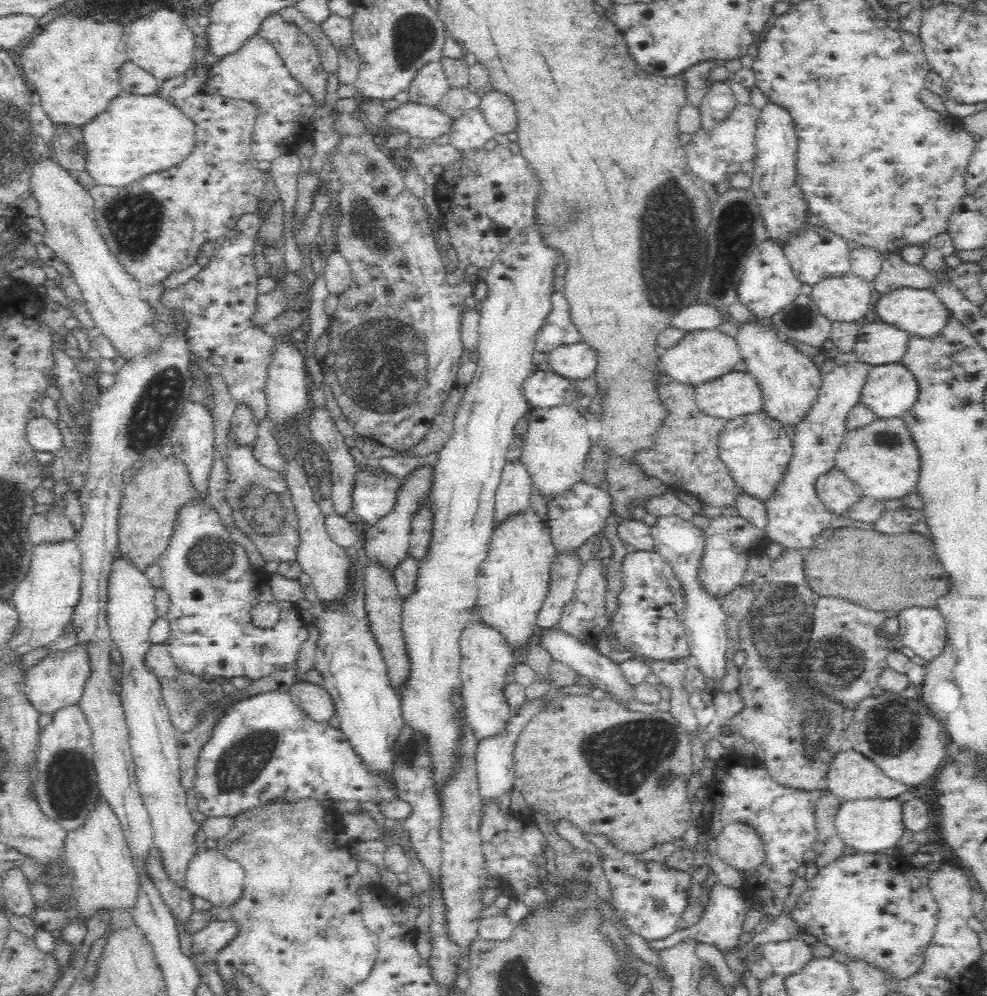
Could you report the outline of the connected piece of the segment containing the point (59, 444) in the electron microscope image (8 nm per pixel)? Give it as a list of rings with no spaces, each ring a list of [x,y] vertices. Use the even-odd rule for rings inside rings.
[[[46,417],[34,418],[26,428],[28,441],[37,451],[55,454],[65,448],[60,428]]]

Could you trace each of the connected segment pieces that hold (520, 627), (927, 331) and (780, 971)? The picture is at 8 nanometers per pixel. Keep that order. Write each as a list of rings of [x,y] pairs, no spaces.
[[[531,506],[526,510],[508,514],[502,522],[496,524],[489,544],[489,552],[480,564],[477,576],[479,594],[476,608],[477,612],[484,617],[484,621],[503,632],[515,649],[526,643],[533,634],[533,627],[537,624],[537,614],[549,589],[551,564],[556,553],[557,549],[552,542],[549,523]]]
[[[904,286],[885,292],[874,314],[908,334],[933,335],[944,328],[947,312],[932,290]]]
[[[800,938],[762,944],[762,954],[773,967],[773,973],[783,978],[804,967],[813,957],[811,945]]]

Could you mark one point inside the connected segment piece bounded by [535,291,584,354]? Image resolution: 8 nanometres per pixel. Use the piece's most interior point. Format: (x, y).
(559, 329)

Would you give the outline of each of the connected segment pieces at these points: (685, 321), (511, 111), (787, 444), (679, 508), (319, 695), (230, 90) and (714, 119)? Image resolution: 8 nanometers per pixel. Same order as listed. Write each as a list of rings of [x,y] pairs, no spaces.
[[[694,303],[670,316],[669,326],[687,333],[698,329],[708,330],[720,327],[727,319],[723,311],[718,311],[711,306],[700,306]]]
[[[497,91],[486,93],[479,106],[488,124],[497,132],[508,134],[518,130],[516,105],[511,98]]]
[[[754,411],[750,414],[736,415],[724,420],[720,431],[718,448],[720,459],[728,465],[738,488],[754,494],[760,500],[766,500],[792,456],[792,437],[785,433],[785,424],[772,418],[766,411]]]
[[[673,492],[660,494],[658,496],[648,495],[648,500],[643,500],[647,513],[658,516],[680,516],[685,520],[696,523],[702,530],[706,529],[710,524],[710,518],[703,514],[696,514],[692,510],[692,506],[688,506],[686,502],[682,502]]]
[[[298,682],[290,688],[290,696],[296,706],[317,724],[328,723],[336,715],[330,693],[323,687],[308,682]]]
[[[250,38],[239,50],[222,57],[216,66],[209,68],[211,78],[207,91],[224,97],[248,101],[257,108],[251,138],[252,157],[266,165],[284,152],[296,152],[300,145],[313,140],[311,116],[317,109],[310,94],[294,80],[285,62],[280,59],[274,46],[264,38]]]
[[[731,79],[710,84],[699,104],[701,125],[711,127],[723,119],[737,103],[732,92]]]

